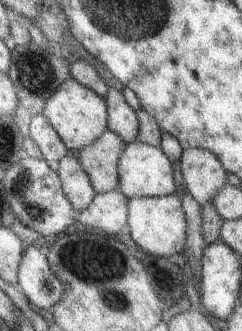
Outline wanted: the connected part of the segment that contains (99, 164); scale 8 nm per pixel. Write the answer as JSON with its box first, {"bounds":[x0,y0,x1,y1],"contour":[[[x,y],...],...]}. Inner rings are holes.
{"bounds":[72,130,126,194],"contour":[[[107,130],[93,144],[72,152],[83,171],[90,176],[96,194],[119,188],[119,158],[126,146],[121,136]]]}

